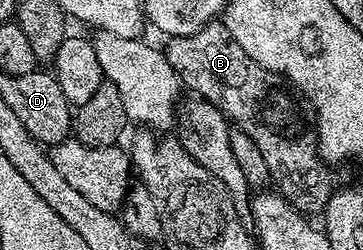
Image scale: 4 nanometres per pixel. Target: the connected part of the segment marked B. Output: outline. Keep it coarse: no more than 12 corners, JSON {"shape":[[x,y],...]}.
{"shape":[[224,21],[168,43],[169,64],[255,141],[276,190],[324,212],[334,168],[286,80]]}

